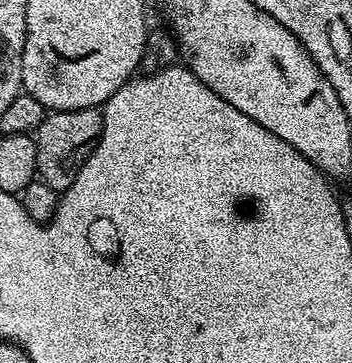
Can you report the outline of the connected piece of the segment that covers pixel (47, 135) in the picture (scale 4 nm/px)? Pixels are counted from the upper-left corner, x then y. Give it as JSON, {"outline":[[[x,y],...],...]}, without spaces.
{"outline":[[[86,107],[44,114],[41,125],[33,133],[37,149],[35,170],[38,178],[57,193],[62,193],[66,187],[73,185],[81,165],[91,156],[102,135],[103,112],[100,108]]]}

